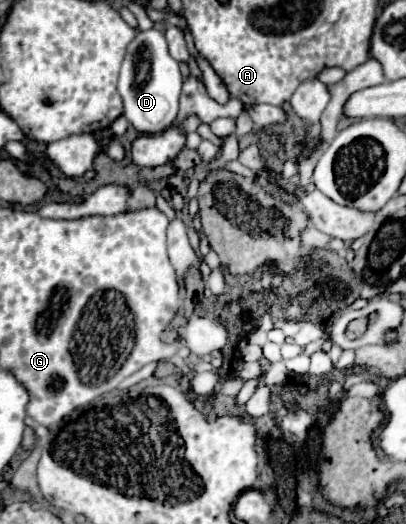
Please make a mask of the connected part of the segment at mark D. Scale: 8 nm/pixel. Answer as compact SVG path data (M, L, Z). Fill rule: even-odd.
M148 29L138 33L126 49L126 57L120 69L118 93L124 101L124 117L138 133L160 133L170 127L178 115L178 99L182 91L182 75L178 61L168 53L164 33L158 29Z

